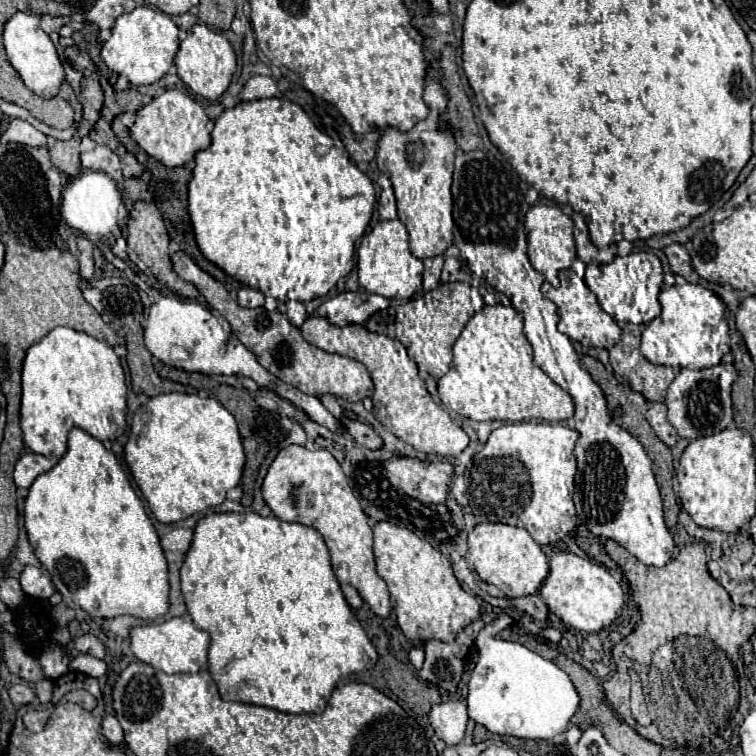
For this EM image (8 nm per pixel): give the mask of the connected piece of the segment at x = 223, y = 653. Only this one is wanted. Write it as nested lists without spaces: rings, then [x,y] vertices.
[[[220,512],[204,516],[196,528],[194,528],[194,538],[190,544],[190,550],[186,552],[184,564],[180,568],[180,586],[182,594],[186,600],[188,614],[192,616],[192,622],[196,628],[206,630],[210,634],[210,648],[208,648],[208,672],[212,674],[218,692],[222,700],[234,700],[234,702],[246,702],[246,704],[256,704],[256,706],[266,706],[274,708],[280,712],[290,712],[290,714],[318,714],[324,712],[332,690],[336,688],[338,680],[342,676],[348,676],[352,672],[368,670],[376,664],[378,654],[368,640],[366,632],[362,630],[358,618],[354,616],[352,608],[348,606],[340,584],[332,572],[330,566],[330,554],[324,544],[324,538],[318,530],[304,526],[304,524],[294,524],[294,522],[282,522],[276,516],[260,516],[259,512],[248,512],[239,514],[234,512]]]

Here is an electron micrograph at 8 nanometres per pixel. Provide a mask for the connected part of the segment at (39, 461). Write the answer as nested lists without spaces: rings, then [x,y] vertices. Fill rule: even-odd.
[[[34,452],[22,454],[14,468],[14,482],[18,488],[28,488],[36,480],[36,476],[40,476],[42,472],[48,472],[52,466],[54,466],[52,460],[46,456],[40,456]]]

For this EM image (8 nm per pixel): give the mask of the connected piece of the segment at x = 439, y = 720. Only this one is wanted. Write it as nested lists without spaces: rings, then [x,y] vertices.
[[[450,700],[436,704],[432,706],[428,718],[436,736],[442,738],[448,746],[456,746],[458,742],[464,740],[464,730],[468,722],[468,712],[464,702]]]

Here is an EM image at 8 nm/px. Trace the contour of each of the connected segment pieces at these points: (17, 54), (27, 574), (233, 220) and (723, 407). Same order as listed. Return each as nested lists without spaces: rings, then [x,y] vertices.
[[[16,12],[6,24],[4,24],[4,34],[2,34],[4,50],[14,66],[14,70],[20,74],[24,84],[38,96],[42,98],[54,98],[58,94],[60,84],[64,82],[64,68],[60,64],[60,58],[56,54],[56,48],[48,34],[40,28],[40,18],[36,14],[26,14],[26,12]]]
[[[26,566],[20,576],[22,590],[32,598],[50,598],[54,594],[54,586],[50,582],[50,576],[36,566]]]
[[[262,98],[262,100],[252,100],[252,102],[238,102],[234,108],[224,110],[212,130],[212,142],[206,150],[196,152],[196,168],[192,172],[192,180],[188,184],[188,212],[190,220],[194,226],[194,236],[200,252],[218,268],[222,268],[226,274],[232,278],[248,284],[250,288],[258,288],[264,296],[272,296],[280,302],[288,300],[298,300],[298,302],[308,302],[318,296],[326,296],[330,288],[336,286],[336,282],[342,276],[348,276],[352,266],[354,266],[354,252],[356,252],[356,242],[362,238],[374,210],[376,202],[376,192],[372,180],[360,172],[354,162],[350,160],[344,146],[336,145],[326,132],[316,128],[316,124],[308,118],[308,114],[294,102],[286,98]]]
[[[716,364],[706,370],[680,370],[678,376],[668,386],[666,406],[668,420],[676,428],[680,438],[700,438],[710,436],[714,432],[722,432],[732,424],[732,400],[730,386],[736,380],[736,370],[732,364]]]

